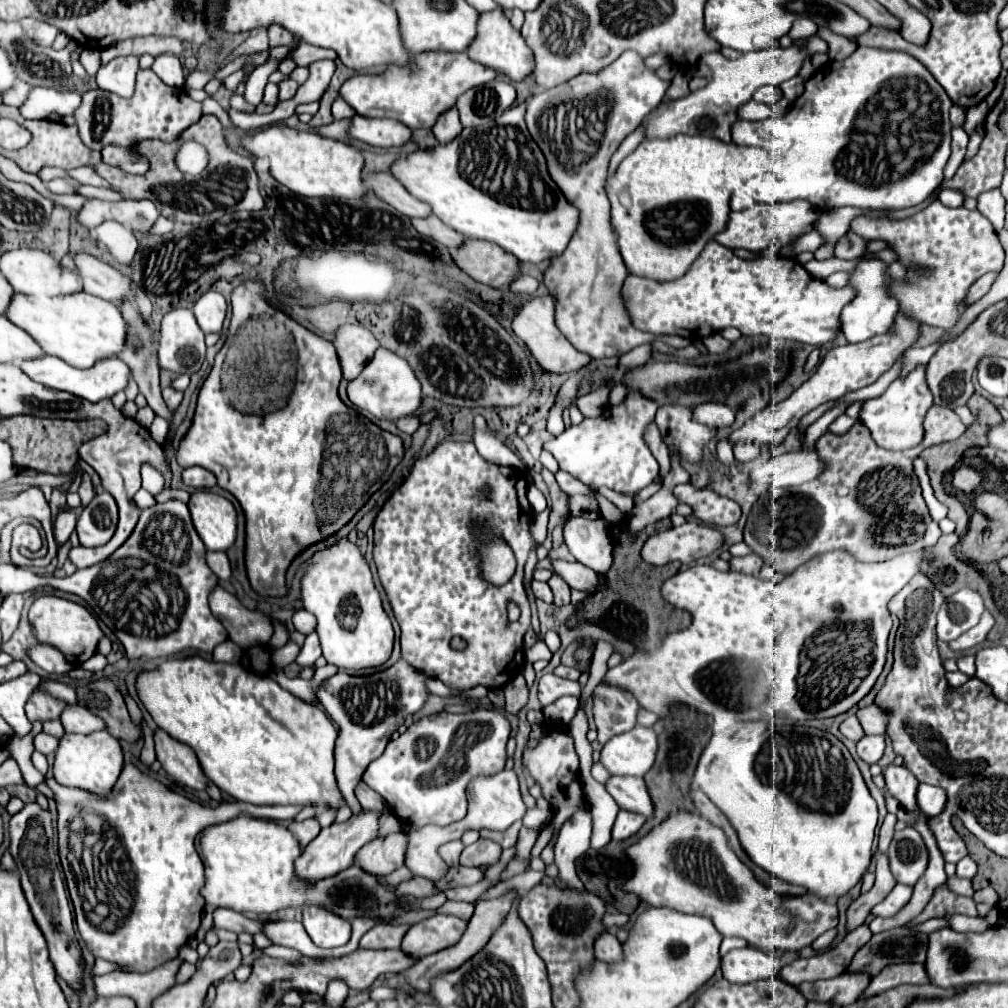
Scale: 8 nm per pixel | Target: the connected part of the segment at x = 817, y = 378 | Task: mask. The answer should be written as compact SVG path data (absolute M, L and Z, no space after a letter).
M897 315L895 319L895 329L891 333L885 335L877 335L869 341L857 343L857 345L845 345L845 347L833 347L821 361L821 365L817 367L817 371L797 389L793 391L793 395L781 403L773 403L767 409L763 409L759 415L755 415L749 423L745 423L741 429L733 431L729 435L731 443L739 443L739 441L753 441L757 445L775 445L781 443L791 429L797 427L799 419L803 415L807 415L811 409L815 409L821 403L829 403L835 401L839 397L843 397L849 391L857 391L861 387L867 387L871 383L875 383L895 361L897 357L909 349L915 339L917 339L917 327L919 323L915 321L907 321L901 315Z

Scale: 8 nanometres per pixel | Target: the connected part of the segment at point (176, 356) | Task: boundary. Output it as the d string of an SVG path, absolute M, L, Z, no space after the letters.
M169 311L159 329L159 367L171 373L195 373L205 361L205 333L199 329L193 311Z

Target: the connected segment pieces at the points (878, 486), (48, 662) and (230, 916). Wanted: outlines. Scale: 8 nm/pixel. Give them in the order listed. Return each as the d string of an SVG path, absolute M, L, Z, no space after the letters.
M934 404L925 417L923 427L923 441L917 447L905 451L885 451L883 447L877 447L869 429L863 423L855 423L845 435L833 435L827 431L816 443L817 452L825 461L827 469L817 479L805 485L785 489L773 487L763 495L763 501L759 497L745 523L743 531L745 543L751 547L755 555L761 555L765 563L771 563L775 571L783 575L793 573L799 565L807 563L815 555L835 549L845 549L857 561L869 563L869 561L887 561L901 553L935 545L941 537L941 529L937 523L933 523L927 505L921 497L921 487L917 475L913 473L913 459L931 445L959 439L966 426L952 409Z
M35 643L29 649L29 655L47 673L61 675L61 673L67 673L71 669L71 665L65 661L65 657L57 649L53 649L51 645L39 645L39 643Z
M215 909L213 911L213 925L219 927L219 929L227 929L227 931L235 931L235 933L261 933L263 931L263 925L265 921L261 919L249 919L237 911L231 911L231 909Z

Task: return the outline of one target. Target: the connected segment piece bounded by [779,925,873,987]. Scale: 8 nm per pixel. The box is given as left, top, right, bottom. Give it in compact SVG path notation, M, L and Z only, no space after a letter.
M861 925L845 935L845 939L835 949L827 949L809 959L795 959L793 963L785 965L779 977L783 977L793 987L799 987L799 983L805 981L833 979L835 975L845 973L845 967L849 967L853 955L871 939L871 935L873 933L869 931L869 927Z

